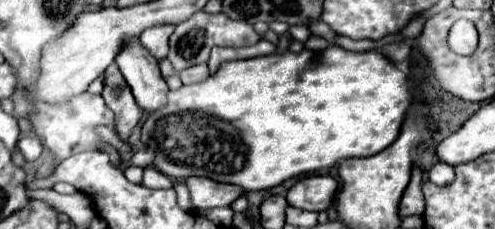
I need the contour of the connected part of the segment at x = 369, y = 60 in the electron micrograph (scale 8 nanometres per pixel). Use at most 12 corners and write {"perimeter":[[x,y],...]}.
{"perimeter":[[378,51],[226,61],[140,141],[176,179],[272,189],[394,143]]}

